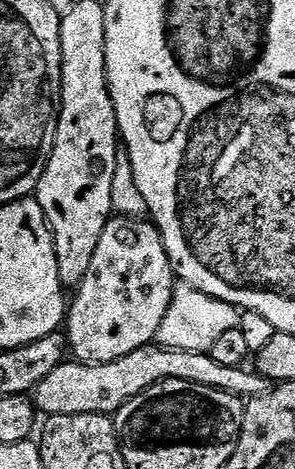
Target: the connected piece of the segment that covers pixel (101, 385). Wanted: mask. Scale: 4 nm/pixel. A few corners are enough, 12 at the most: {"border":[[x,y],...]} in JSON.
{"border":[[136,348],[64,361],[32,392],[46,416],[113,416],[173,378],[246,400],[272,386],[209,353]]}

